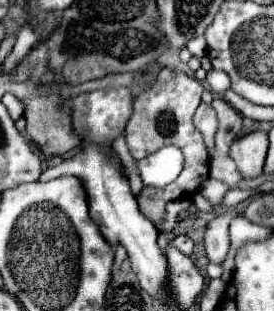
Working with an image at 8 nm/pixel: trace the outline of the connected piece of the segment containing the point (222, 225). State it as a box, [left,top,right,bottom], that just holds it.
[204,210,244,264]

